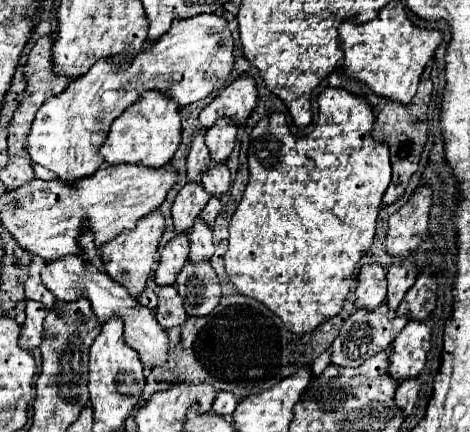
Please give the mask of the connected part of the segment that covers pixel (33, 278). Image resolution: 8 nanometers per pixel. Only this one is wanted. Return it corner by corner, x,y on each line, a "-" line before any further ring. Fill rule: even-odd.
34,256
32,262
30,262
30,266
28,266
26,298
38,300
38,302
42,302
46,308
50,308
50,306
56,302
56,298
54,298
54,294
52,294
52,292
42,284
42,280
40,280
42,268
46,268
46,262
44,262
40,256

